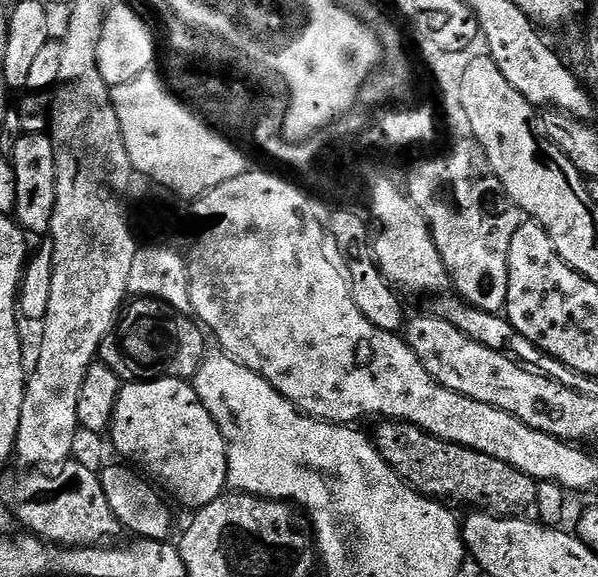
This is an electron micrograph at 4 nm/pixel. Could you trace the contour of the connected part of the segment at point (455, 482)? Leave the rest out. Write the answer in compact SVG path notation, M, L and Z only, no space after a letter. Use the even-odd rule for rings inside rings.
M398 419L378 422L376 427L377 432L372 432L371 438L383 461L387 461L399 478L425 498L436 499L446 505L462 503L469 507L465 509L487 511L491 515L500 515L502 519L528 519L536 512L538 480L507 465L507 461L443 441Z

